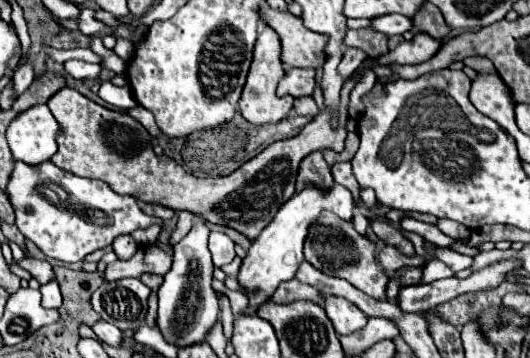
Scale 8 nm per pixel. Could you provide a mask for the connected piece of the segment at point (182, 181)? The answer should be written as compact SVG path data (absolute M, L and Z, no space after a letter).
M374 65L362 67L356 75L344 81L338 101L338 127L330 127L330 111L322 109L300 131L300 135L268 145L262 153L258 153L254 159L246 161L240 169L226 177L190 175L174 159L158 157L154 153L154 139L140 121L136 121L128 113L102 107L80 95L78 91L64 87L48 99L48 105L54 107L54 117L62 127L62 133L58 137L58 151L54 153L52 161L54 165L78 177L108 181L108 185L120 195L136 195L146 203L162 203L172 209L188 209L192 213L200 213L206 217L206 221L228 225L254 241L254 237L260 235L270 219L274 219L278 207L294 195L300 161L312 151L324 151L326 147L334 151L344 149L344 139L348 135L346 121L350 91L368 69L374 69Z

